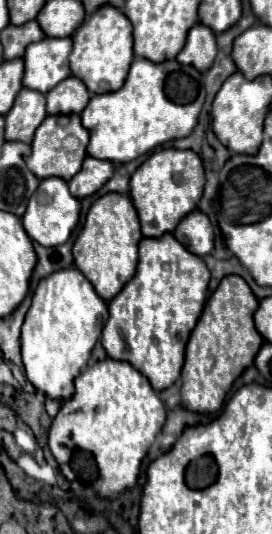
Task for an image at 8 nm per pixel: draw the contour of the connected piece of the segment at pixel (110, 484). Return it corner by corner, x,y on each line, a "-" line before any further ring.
102,359
92,365
88,365
78,377
76,377
76,391
74,395
62,403
58,415
54,417
50,431
48,431
48,447
54,455
54,459
60,465
62,475
68,481
80,481
88,483
90,487
102,491
106,497
116,497
124,489
132,487
140,473
140,463
148,451
148,447
154,443
156,433
162,429
166,421
166,409
164,403
158,399
154,389
150,387
148,379
136,371
126,361
116,359

